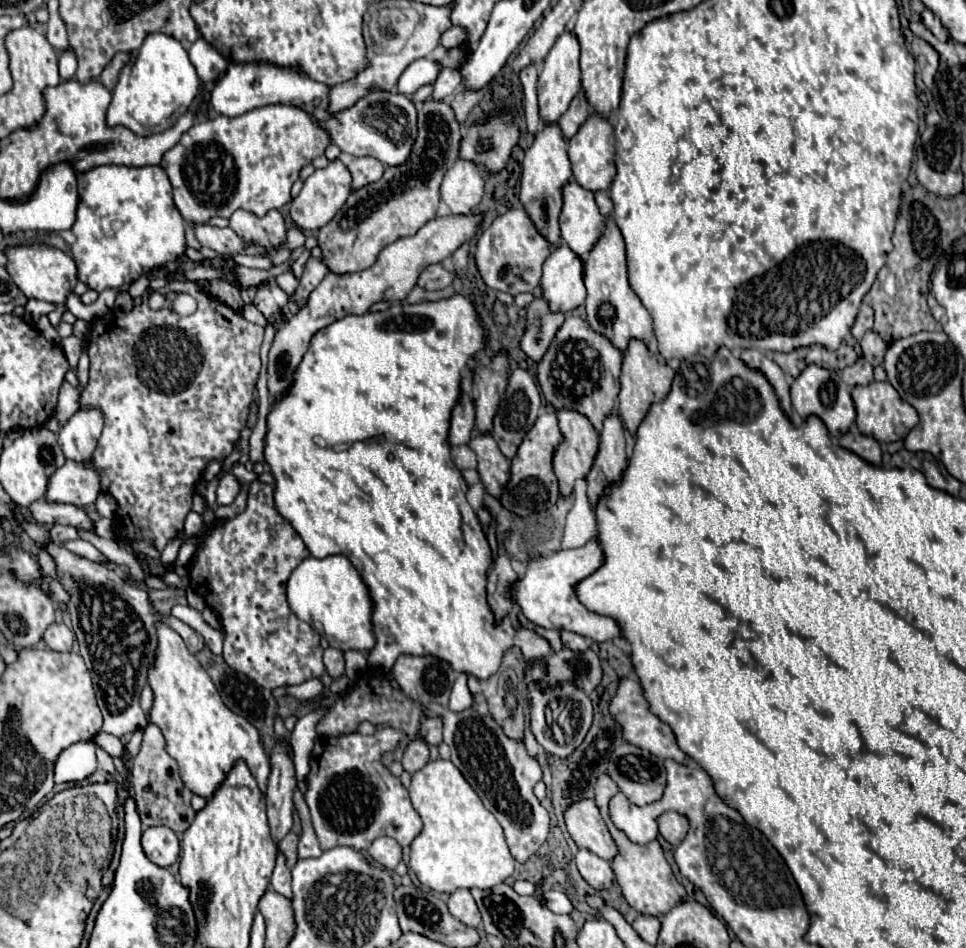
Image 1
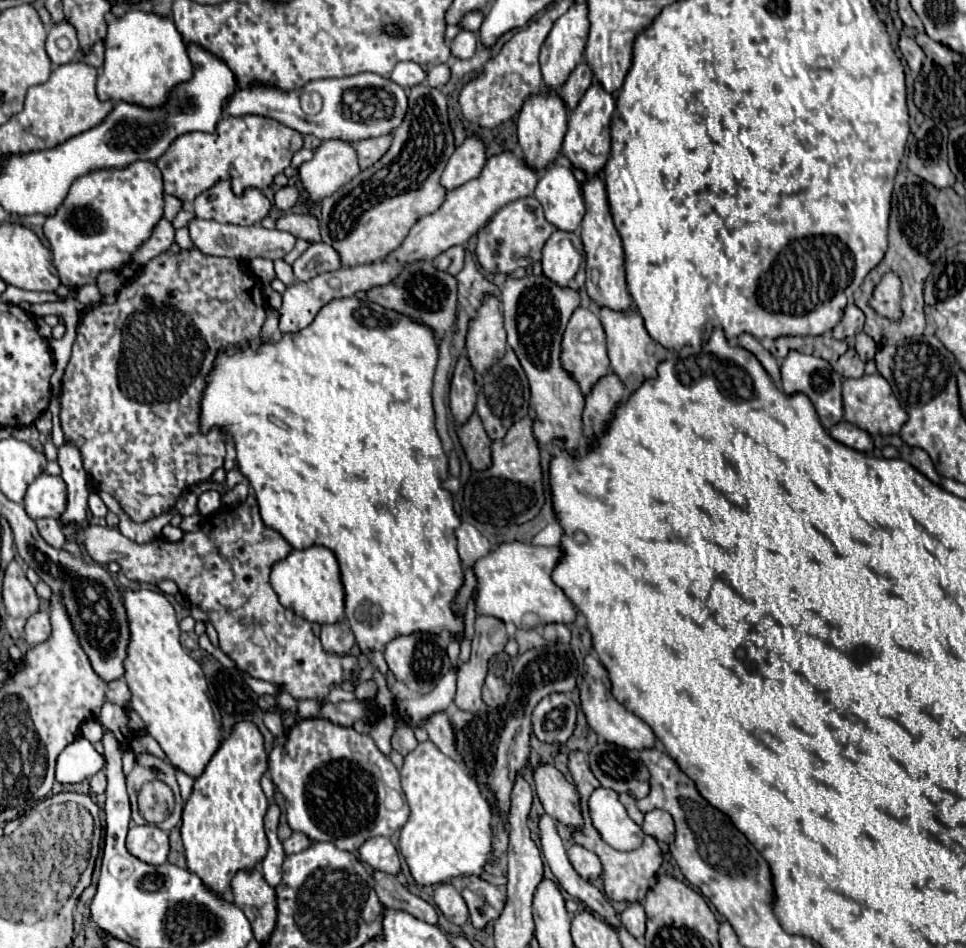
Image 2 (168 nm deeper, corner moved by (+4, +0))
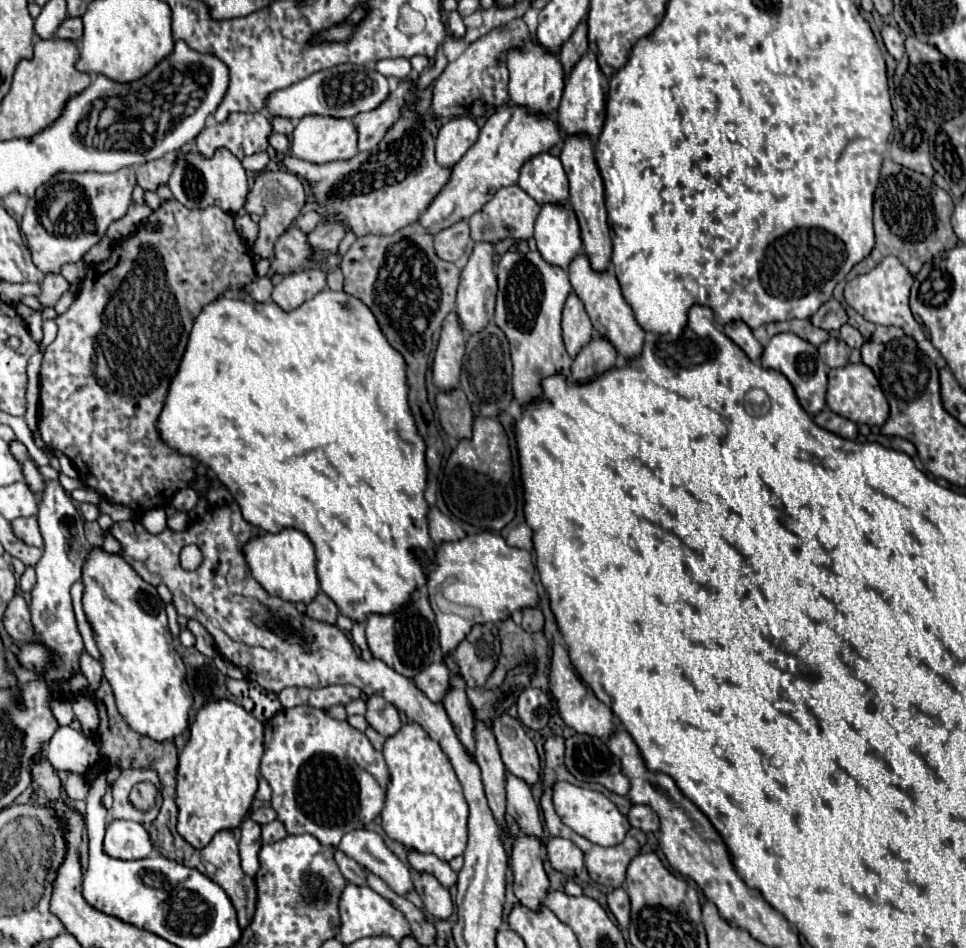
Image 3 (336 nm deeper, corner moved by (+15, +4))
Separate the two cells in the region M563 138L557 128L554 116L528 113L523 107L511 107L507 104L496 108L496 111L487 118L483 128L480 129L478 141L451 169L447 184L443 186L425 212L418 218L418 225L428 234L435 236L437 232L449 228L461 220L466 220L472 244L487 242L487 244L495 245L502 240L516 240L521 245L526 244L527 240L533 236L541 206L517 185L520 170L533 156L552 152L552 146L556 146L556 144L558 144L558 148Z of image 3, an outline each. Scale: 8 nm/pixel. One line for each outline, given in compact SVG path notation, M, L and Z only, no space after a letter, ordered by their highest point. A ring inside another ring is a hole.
M507 104L496 108L480 129L478 141L451 169L450 179L434 197L417 223L432 236L461 220L469 220L492 200L494 194L507 186L517 185L520 170L533 156L552 152L552 146L560 146L563 135L557 128L554 116L528 113L523 107Z
M512 185L500 188L480 212L476 212L467 220L472 244L487 242L487 244L495 245L502 240L516 240L521 245L526 244L527 240L533 236L540 209L541 206L520 186Z

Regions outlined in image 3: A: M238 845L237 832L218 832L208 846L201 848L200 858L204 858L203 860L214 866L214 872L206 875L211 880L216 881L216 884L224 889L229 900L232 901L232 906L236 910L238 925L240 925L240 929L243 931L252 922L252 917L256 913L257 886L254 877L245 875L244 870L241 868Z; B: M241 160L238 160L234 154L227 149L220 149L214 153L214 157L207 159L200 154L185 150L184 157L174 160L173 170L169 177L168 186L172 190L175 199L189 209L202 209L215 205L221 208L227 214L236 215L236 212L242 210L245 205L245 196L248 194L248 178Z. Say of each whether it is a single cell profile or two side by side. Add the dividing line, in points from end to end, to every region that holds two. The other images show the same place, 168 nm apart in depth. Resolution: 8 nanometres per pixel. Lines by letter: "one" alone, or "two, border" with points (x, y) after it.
A: one
B: one

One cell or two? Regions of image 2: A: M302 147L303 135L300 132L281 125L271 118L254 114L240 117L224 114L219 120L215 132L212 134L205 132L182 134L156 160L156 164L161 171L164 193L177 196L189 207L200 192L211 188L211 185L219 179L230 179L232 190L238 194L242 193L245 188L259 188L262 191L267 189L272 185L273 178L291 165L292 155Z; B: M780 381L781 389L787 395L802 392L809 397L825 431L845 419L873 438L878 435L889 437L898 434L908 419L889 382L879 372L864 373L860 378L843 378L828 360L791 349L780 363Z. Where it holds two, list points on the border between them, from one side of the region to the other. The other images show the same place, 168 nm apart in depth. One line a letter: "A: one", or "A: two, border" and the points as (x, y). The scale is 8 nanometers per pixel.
A: one
B: two, border (843, 378), (841, 380), (843, 418)

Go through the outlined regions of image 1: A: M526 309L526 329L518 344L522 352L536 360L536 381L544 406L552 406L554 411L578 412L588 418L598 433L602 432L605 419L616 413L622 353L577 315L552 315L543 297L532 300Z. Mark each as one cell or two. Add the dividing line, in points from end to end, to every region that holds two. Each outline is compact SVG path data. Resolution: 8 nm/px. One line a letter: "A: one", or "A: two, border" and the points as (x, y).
A: two, border (565, 315), (552, 339), (537, 363)

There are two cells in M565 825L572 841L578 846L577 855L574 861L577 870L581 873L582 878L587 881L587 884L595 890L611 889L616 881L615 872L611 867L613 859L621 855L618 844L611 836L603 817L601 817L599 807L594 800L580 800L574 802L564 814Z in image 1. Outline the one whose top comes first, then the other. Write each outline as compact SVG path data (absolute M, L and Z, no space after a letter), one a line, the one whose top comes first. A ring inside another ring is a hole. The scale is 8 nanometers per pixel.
M594 800L574 802L564 814L565 825L578 849L585 849L612 862L621 855Z
M578 849L574 861L577 870L587 884L595 890L611 889L616 881L615 872L608 860L603 860L600 856L585 849Z

